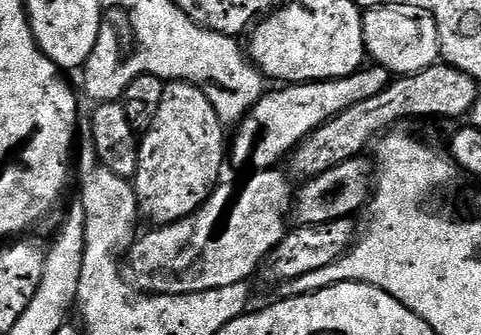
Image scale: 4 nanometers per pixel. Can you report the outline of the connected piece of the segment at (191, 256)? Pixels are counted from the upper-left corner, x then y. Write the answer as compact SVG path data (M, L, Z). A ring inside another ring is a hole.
M269 169L267 171L257 171L249 174L249 179L245 181L241 187L224 187L225 185L217 186L212 192L212 196L202 204L197 211L192 215L187 215L185 219L180 219L176 223L165 223L157 226L155 229L148 231L139 236L132 244L132 250L128 253L126 260L127 270L130 272L130 279L139 290L150 295L189 295L190 293L198 293L199 291L209 291L210 289L222 289L222 285L234 285L235 283L244 283L248 281L251 275L255 276L260 270L260 265L265 257L284 240L286 234L286 226L284 227L284 219L289 218L292 210L292 200L294 198L294 187L290 182L289 176L280 169Z

